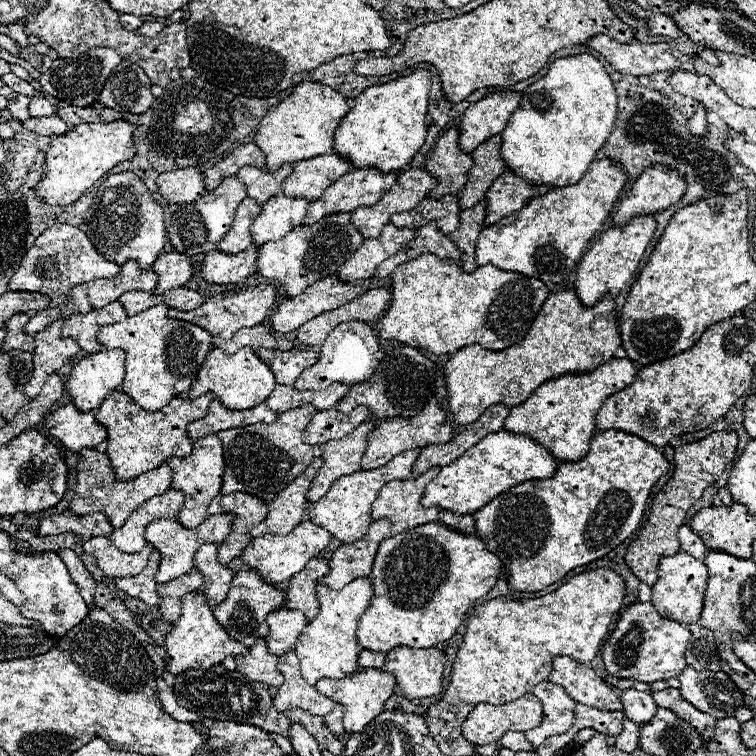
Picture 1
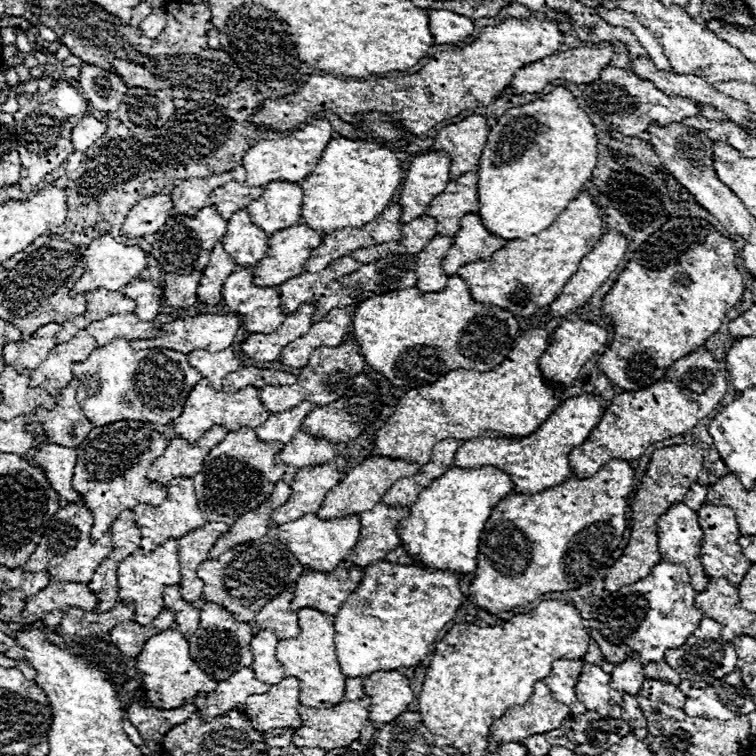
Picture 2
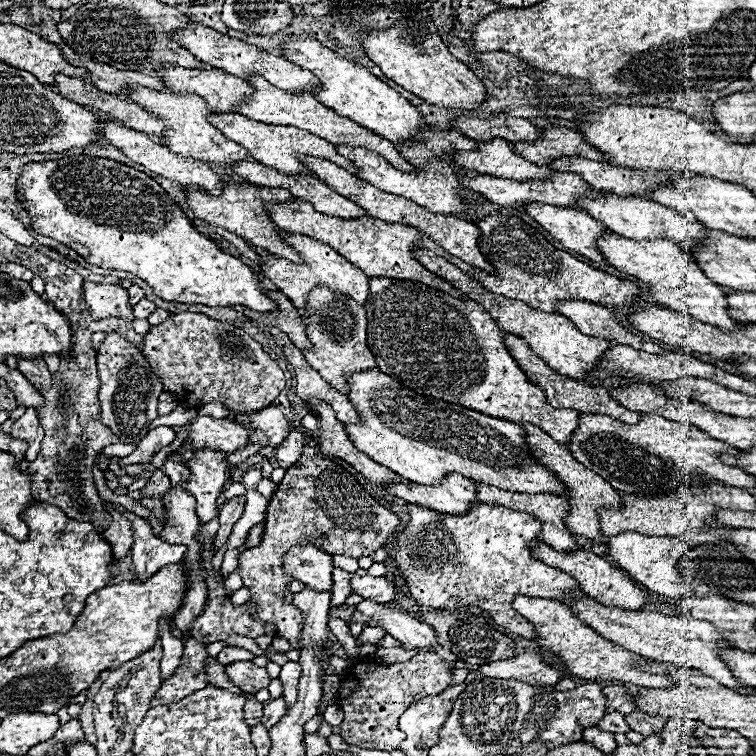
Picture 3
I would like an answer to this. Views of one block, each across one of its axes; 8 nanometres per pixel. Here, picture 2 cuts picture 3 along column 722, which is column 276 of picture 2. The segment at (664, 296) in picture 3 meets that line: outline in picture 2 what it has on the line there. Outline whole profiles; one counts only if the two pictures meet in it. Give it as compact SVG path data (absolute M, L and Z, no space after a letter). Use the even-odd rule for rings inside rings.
M242 268L242 270L236 270L236 274L230 274L224 282L224 290L222 290L222 302L224 306L242 316L244 320L244 328L246 332L254 332L254 334L270 334L270 332L276 332L280 328L280 324L284 322L284 314L280 310L280 292L276 288L258 288L254 286L254 270L252 268Z

